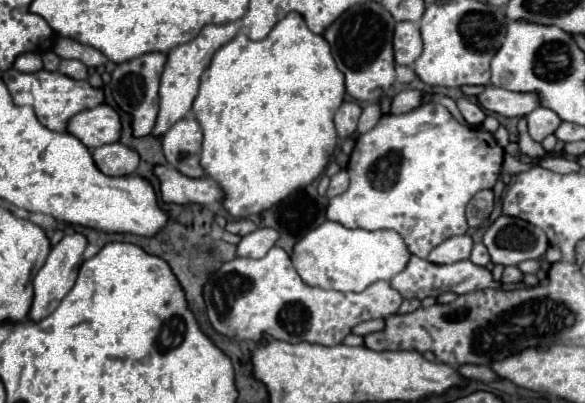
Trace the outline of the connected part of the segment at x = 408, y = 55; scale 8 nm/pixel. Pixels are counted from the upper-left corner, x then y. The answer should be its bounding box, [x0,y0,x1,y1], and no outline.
[392,22,422,66]

